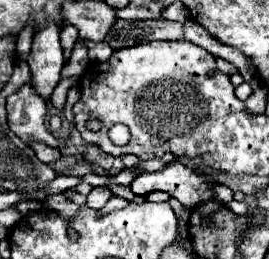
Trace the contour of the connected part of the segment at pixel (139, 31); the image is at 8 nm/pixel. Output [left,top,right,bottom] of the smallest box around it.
[108,19,184,51]

